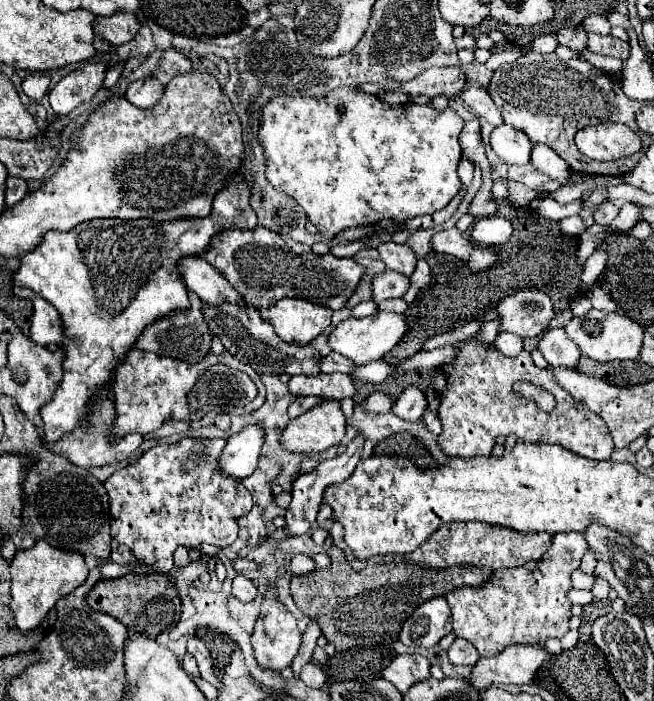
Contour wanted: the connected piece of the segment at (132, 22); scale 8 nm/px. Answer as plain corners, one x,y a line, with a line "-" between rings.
115,12
107,18
95,20
95,34
113,46
120,46
133,40
139,30
139,22
131,12

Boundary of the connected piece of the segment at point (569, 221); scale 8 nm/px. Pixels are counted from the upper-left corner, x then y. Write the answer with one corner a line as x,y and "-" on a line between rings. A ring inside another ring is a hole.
579,216
563,218
563,220
559,220
559,224
561,224
561,230
565,234
573,234
573,236
581,236
585,232
585,228
587,228
585,222
583,222
583,218
579,218

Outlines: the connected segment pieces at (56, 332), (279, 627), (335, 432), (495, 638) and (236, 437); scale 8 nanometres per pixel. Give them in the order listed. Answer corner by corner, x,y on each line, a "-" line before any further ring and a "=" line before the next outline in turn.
41,296
33,300
33,316
31,316
31,328
29,338
37,344
61,344
63,340
63,322
59,312
=
271,594
261,604
259,628
251,636
255,658
263,668
283,670
295,658
301,644
301,630
295,616
=
323,398
303,416
289,420
283,432
283,446
291,452
323,452
337,446
345,436
345,416
337,400
=
559,532
559,534
553,536
551,548
545,552
545,556
543,556
541,560
527,562
527,564
523,564
523,566
519,566
519,568
497,570
497,572
491,574
491,578
489,578
485,584
481,584
481,586
477,586
477,588
457,588
457,590
449,592
445,598
447,598
449,608
451,608
451,612
453,612
453,634
459,636
459,638
465,638
465,640
469,640
469,642
473,642
473,646
475,646
477,652
479,652
479,658
493,656
493,654
501,652
505,646
509,646
509,644
543,644
543,642
549,640
549,638
563,638
563,636
569,632
567,622
569,622
569,618
571,618
571,602
567,600
567,592
573,588
573,586
571,586
571,572
579,568
581,556
583,556
585,552
587,552
587,542
585,542
585,538
583,538
579,532
=
247,424
241,432
229,436
221,454
221,470
233,478
247,478
255,472
265,442
265,430
259,424

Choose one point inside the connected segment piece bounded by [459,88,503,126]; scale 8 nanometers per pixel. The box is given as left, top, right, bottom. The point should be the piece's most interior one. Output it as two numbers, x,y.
479,100

